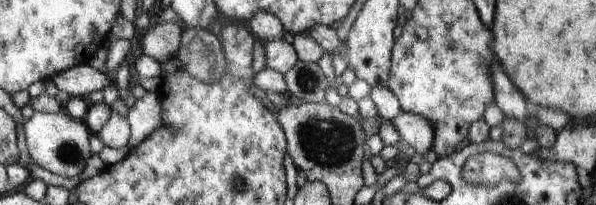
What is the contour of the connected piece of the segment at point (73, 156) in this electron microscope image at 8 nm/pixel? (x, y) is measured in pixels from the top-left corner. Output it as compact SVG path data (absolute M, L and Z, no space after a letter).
M66 112L35 113L33 117L25 118L22 129L32 162L53 174L69 178L79 176L85 168L85 162L92 156L89 139L93 134L83 119L73 118Z

